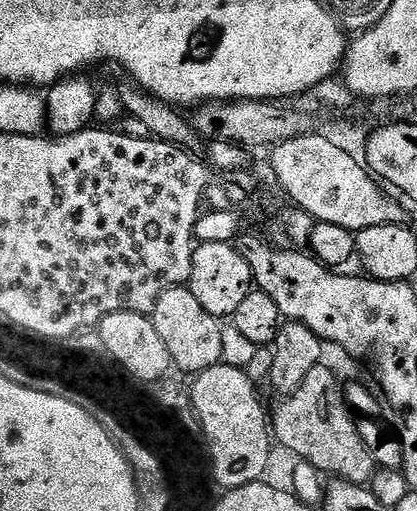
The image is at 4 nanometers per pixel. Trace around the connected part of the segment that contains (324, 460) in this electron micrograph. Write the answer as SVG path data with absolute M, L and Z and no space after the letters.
M322 366L310 368L300 387L287 395L276 411L271 411L270 430L275 441L279 445L281 442L293 454L293 459L308 462L321 475L352 482L355 486L368 486L378 467L370 448L366 448L362 440L357 419L340 385L341 379L330 369Z

